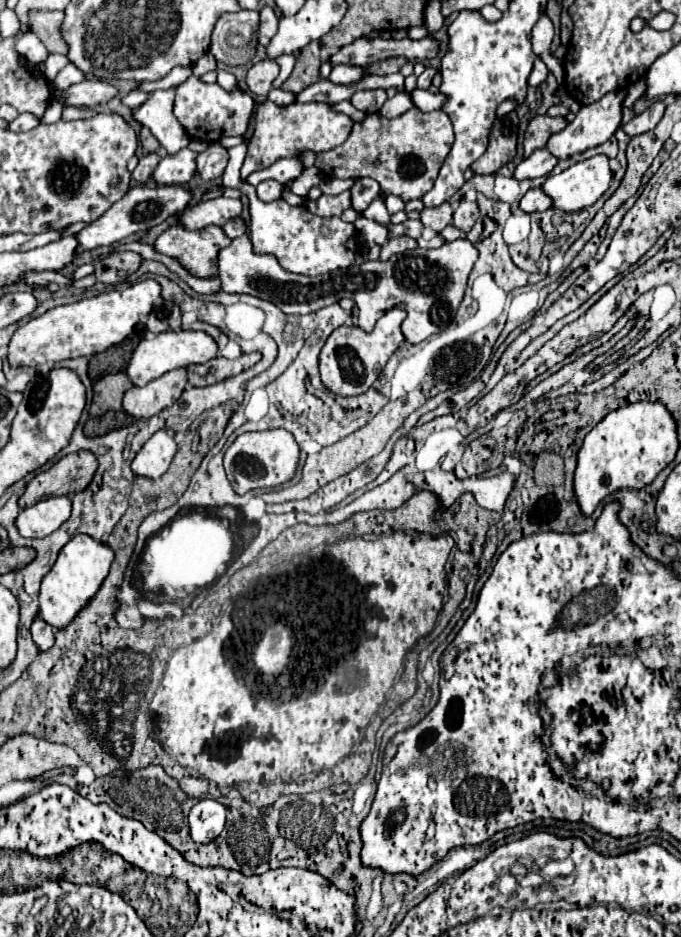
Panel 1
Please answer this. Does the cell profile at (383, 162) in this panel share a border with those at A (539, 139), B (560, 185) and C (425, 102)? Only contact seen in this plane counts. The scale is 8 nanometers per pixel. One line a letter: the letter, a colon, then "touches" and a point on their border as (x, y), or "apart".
A: apart
B: apart
C: touches (426, 111)

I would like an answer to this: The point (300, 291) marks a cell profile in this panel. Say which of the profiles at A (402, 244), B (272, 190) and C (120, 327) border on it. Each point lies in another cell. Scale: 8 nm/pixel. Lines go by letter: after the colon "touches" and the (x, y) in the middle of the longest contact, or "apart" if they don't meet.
A: touches (398, 253)
B: apart
C: apart

